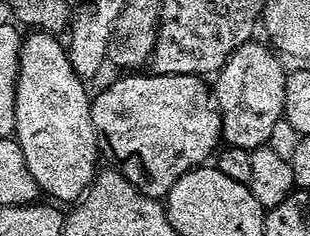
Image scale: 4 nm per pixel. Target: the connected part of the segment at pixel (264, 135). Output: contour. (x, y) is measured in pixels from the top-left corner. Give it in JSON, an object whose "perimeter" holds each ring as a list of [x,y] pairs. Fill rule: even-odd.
{"perimeter":[[[251,39],[230,53],[224,67],[218,70],[212,81],[212,96],[222,116],[221,140],[232,148],[244,148],[249,151],[261,149],[267,144],[273,124],[283,118],[284,83],[287,70],[282,69],[283,58],[269,44],[261,45],[258,39]]]}

